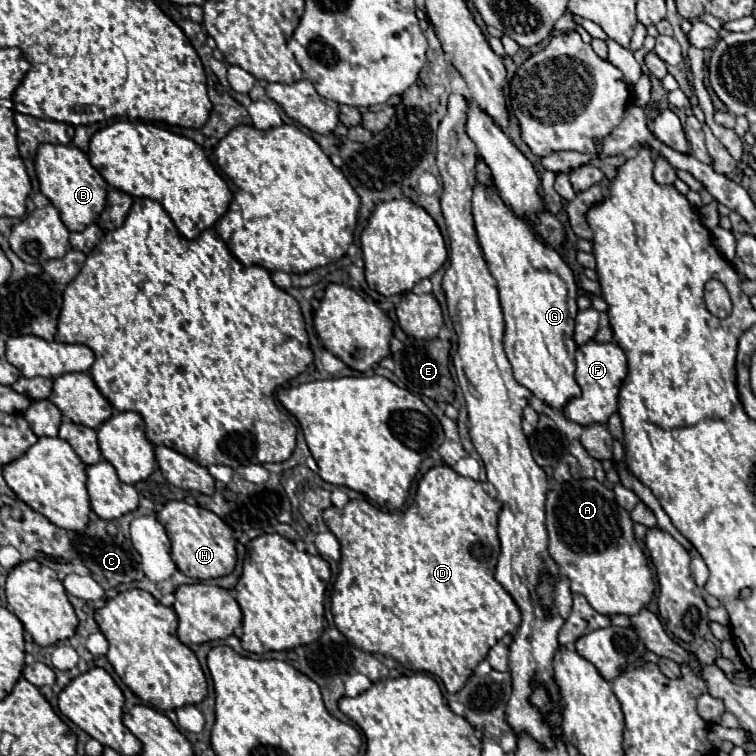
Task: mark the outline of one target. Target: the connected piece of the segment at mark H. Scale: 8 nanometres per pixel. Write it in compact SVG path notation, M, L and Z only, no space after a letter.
M173 500L173 502L167 502L157 512L157 520L163 524L171 540L171 558L185 576L191 576L197 580L209 580L209 578L219 578L233 572L237 562L235 538L231 528L217 514L201 506L191 506L187 502Z

